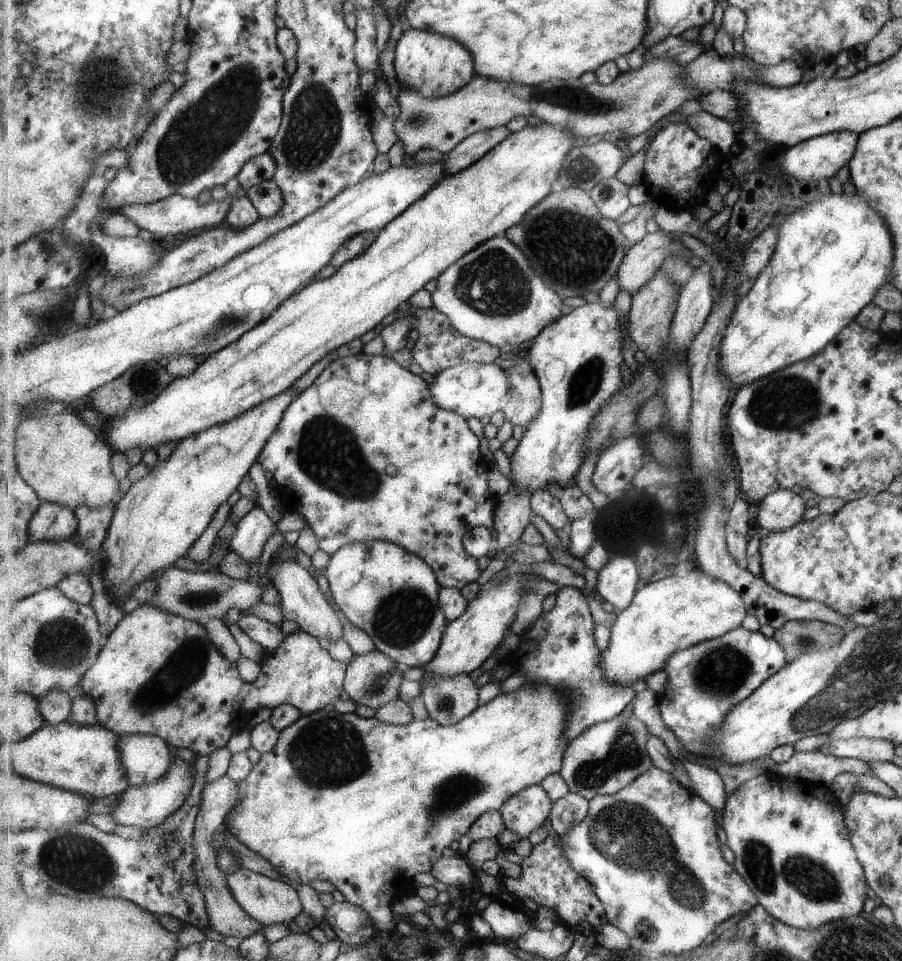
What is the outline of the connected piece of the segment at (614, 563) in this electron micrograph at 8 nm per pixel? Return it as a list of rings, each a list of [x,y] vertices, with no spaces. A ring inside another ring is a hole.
[[[611,555],[597,574],[597,592],[617,609],[617,614],[624,611],[633,602],[641,582],[636,557]]]

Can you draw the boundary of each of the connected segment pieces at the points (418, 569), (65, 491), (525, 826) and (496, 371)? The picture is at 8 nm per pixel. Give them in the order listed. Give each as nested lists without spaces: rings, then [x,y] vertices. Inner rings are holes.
[[[359,541],[340,548],[332,556],[325,574],[335,603],[353,625],[370,636],[377,650],[395,662],[422,668],[438,654],[449,622],[440,604],[443,586],[439,584],[434,568],[422,557],[392,542]]]
[[[73,411],[58,415],[23,418],[16,430],[16,456],[18,469],[28,485],[31,485],[46,503],[57,503],[74,511],[83,505],[101,508],[113,503],[119,492],[119,480],[111,472],[114,451],[95,428]]]
[[[533,785],[511,796],[500,808],[506,828],[525,838],[541,824],[549,823],[554,800],[541,786]]]
[[[468,362],[455,365],[442,371],[441,374],[435,376],[433,384],[429,384],[431,390],[427,392],[427,395],[431,395],[434,401],[441,407],[453,412],[458,412],[465,418],[471,418],[471,416],[483,418],[483,416],[493,416],[497,411],[503,410],[507,403],[507,396],[510,394],[511,381],[508,372],[503,370],[499,364],[492,363],[476,363]]]

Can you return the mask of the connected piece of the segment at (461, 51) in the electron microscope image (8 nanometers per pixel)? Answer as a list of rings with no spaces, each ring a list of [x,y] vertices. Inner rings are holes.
[[[413,27],[403,30],[395,48],[393,64],[399,84],[428,99],[451,96],[466,87],[476,75],[474,56],[462,42],[428,29]]]

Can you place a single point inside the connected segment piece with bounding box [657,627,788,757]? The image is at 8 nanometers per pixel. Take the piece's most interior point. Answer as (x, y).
(705, 682)

